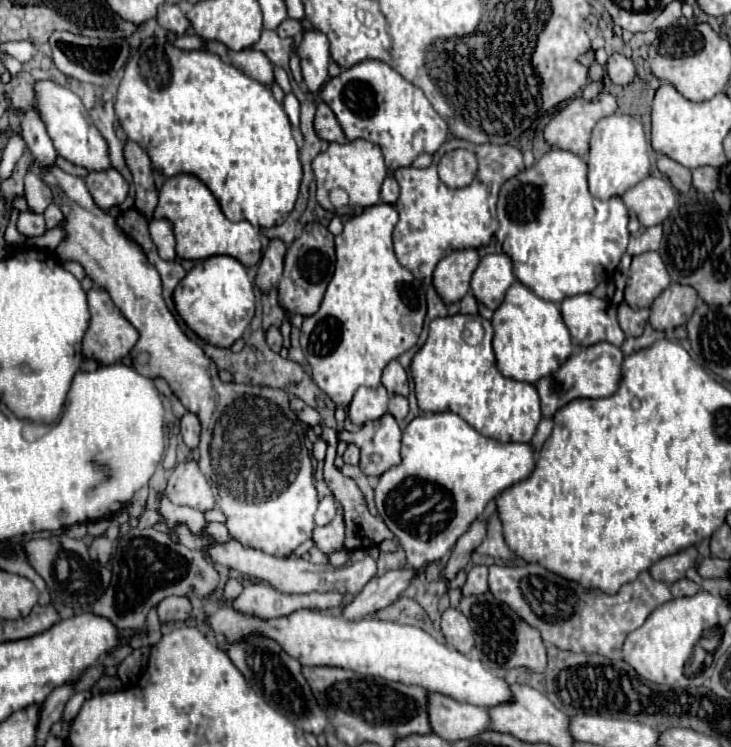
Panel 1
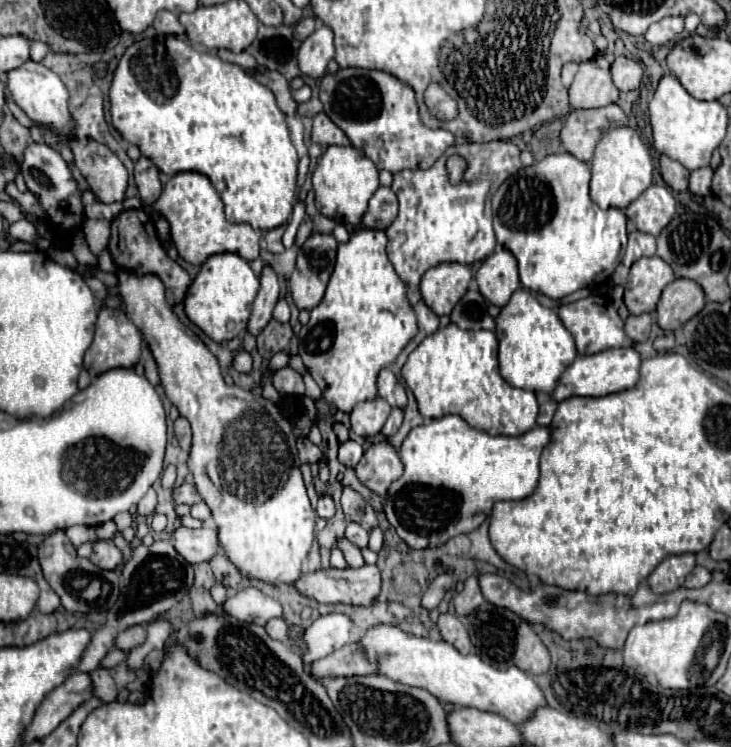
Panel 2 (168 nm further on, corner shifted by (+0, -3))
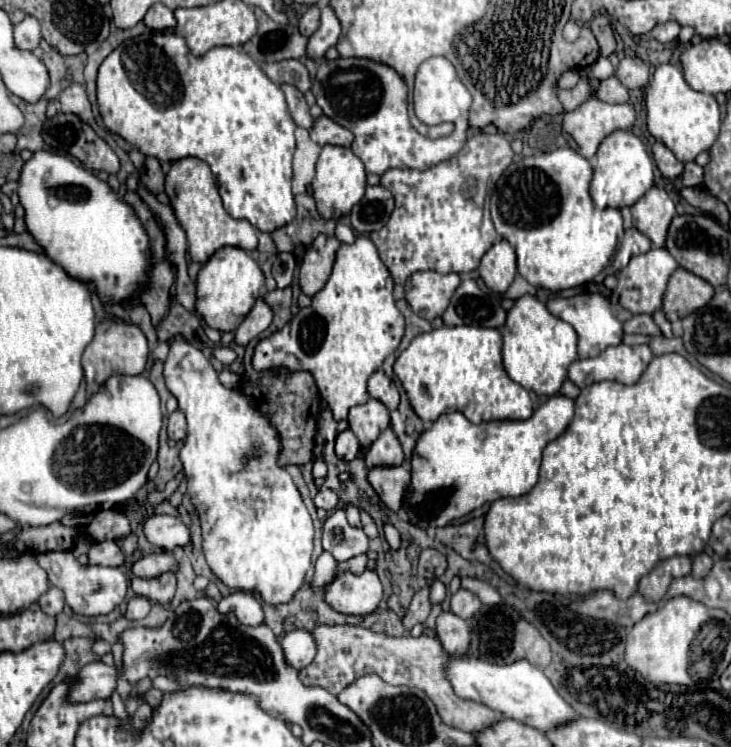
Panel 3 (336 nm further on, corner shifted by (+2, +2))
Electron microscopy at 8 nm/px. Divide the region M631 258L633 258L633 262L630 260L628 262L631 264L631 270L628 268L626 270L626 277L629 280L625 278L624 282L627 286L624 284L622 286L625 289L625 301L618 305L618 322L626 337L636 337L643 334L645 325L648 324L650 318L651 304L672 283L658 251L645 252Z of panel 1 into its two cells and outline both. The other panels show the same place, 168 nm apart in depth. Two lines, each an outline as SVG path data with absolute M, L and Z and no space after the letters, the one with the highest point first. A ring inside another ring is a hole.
M649 251L644 254L632 256L631 270L627 268L623 284L625 289L625 302L639 310L650 307L655 298L672 283L669 272L663 263L658 251Z
M625 301L618 305L618 322L626 337L641 336L649 318L650 307L633 310Z

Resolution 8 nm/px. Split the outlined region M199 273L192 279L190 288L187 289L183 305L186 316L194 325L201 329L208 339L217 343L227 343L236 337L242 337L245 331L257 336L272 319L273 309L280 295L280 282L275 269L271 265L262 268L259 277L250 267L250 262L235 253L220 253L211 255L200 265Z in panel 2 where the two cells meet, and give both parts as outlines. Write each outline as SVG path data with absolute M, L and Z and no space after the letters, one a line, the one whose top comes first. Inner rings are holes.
M220 253L211 255L200 267L183 301L186 316L213 342L227 343L242 337L260 287L250 262L235 253Z
M265 265L259 275L259 291L254 299L251 315L248 322L248 333L257 336L272 319L273 309L280 295L280 282L275 269Z

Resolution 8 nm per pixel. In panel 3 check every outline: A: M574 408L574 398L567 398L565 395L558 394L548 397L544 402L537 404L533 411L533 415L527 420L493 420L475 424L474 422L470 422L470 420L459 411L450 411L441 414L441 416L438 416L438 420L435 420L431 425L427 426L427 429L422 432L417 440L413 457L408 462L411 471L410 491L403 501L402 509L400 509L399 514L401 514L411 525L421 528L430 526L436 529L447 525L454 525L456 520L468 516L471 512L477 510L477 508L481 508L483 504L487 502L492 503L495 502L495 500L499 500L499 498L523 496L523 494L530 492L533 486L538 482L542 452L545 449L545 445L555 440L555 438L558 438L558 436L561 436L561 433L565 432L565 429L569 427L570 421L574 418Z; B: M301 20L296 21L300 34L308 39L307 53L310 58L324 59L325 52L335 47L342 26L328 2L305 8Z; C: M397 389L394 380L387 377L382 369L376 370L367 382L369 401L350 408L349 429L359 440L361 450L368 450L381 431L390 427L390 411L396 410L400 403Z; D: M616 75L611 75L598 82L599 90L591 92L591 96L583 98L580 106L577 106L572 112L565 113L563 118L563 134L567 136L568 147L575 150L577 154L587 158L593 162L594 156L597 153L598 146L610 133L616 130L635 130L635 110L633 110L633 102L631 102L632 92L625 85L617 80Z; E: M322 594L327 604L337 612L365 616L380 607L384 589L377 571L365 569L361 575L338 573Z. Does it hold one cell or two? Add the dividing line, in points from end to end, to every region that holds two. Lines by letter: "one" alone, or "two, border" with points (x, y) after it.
A: one
B: two, border (320, 5), (319, 25), (307, 38)
C: two, border (370, 398), (378, 399), (390, 410)
D: two, border (595, 91), (595, 94), (600, 99), (609, 103), (630, 102)
E: one

